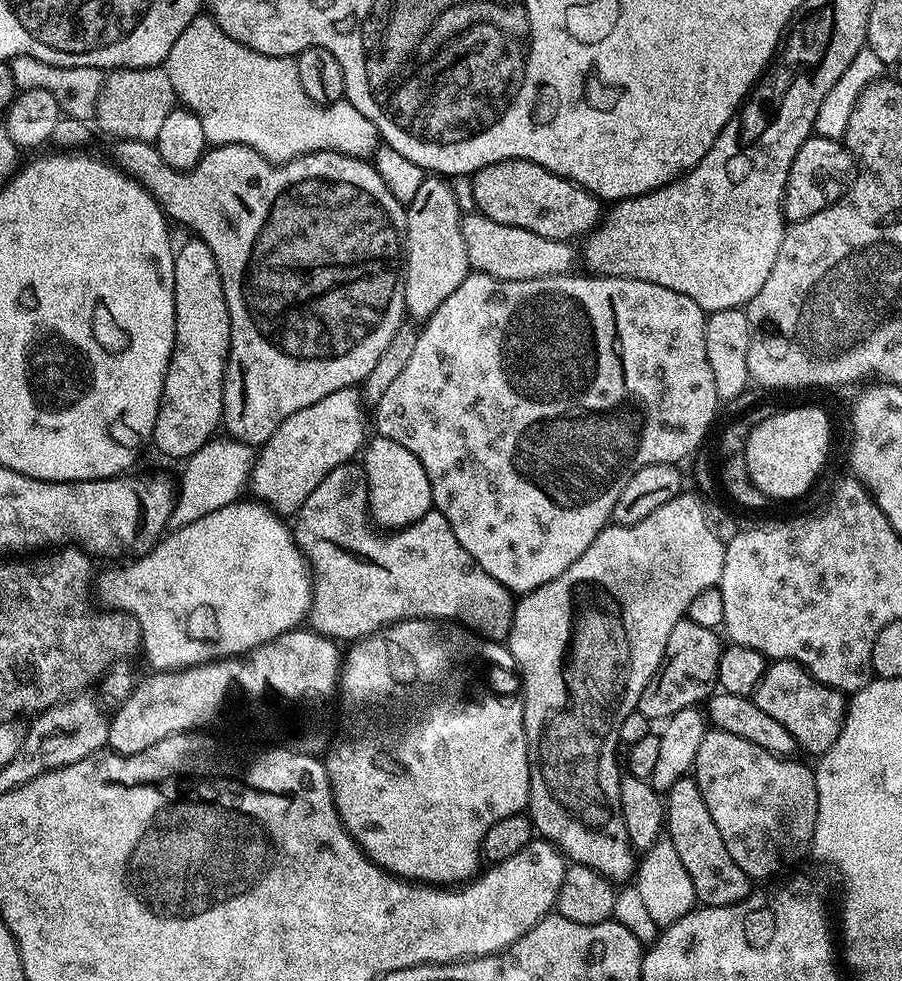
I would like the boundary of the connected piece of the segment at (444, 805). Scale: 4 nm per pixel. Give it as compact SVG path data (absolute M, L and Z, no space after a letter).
M400 620L397 624L381 628L372 636L365 636L364 639L355 641L349 648L352 649L346 652L346 659L342 664L343 695L345 692L356 704L377 704L380 712L358 713L356 733L349 740L342 741L340 745L337 743L327 753L328 777L340 821L344 823L345 830L356 839L368 859L394 876L433 886L450 886L455 882L467 882L473 879L478 872L476 860L481 859L480 843L486 830L490 830L494 822L523 813L528 807L530 766L524 729L524 702L517 693L515 696L514 693L504 689L514 684L512 655L508 653L503 643L469 634L460 626L441 626L439 623L426 620Z

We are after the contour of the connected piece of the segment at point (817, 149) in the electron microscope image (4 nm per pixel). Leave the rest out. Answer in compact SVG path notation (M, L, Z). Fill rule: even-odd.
M815 134L809 136L798 154L794 154L794 166L790 166L790 178L784 187L785 221L805 220L826 210L847 192L853 179L854 157L841 141Z

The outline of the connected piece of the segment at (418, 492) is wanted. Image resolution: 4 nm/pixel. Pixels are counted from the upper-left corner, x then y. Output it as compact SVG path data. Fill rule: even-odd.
M379 434L373 437L373 440L371 437L367 441L362 452L362 467L368 483L367 511L381 529L405 528L408 524L418 522L427 512L433 511L430 478L426 478L422 462L414 458L406 446Z

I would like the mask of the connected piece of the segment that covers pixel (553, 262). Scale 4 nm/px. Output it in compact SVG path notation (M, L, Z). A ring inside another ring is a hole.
M478 211L465 215L460 225L462 242L466 242L468 266L473 272L485 272L499 280L529 280L567 276L575 269L572 267L576 264L576 256L578 260L578 252L567 240L551 240L518 226L502 226L502 222L494 222Z

